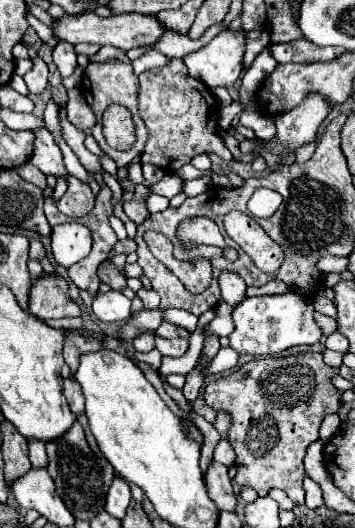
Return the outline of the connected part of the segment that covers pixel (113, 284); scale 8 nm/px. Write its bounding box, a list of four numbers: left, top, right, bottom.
[99,265,127,289]

